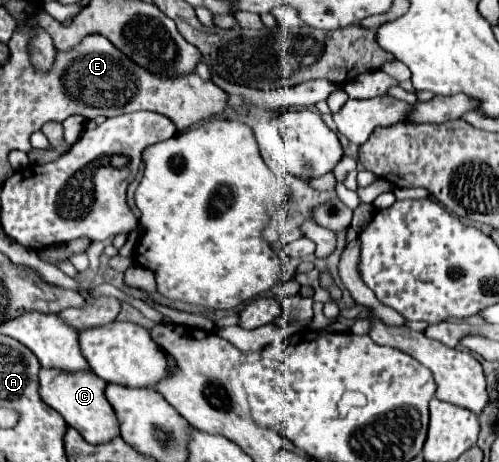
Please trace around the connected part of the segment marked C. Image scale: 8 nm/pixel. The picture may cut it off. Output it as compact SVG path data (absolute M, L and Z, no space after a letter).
M41 368L39 370L39 396L41 400L57 410L65 422L75 428L89 444L105 444L119 434L117 416L111 404L105 400L105 382L97 378L93 372L61 372L55 368Z

